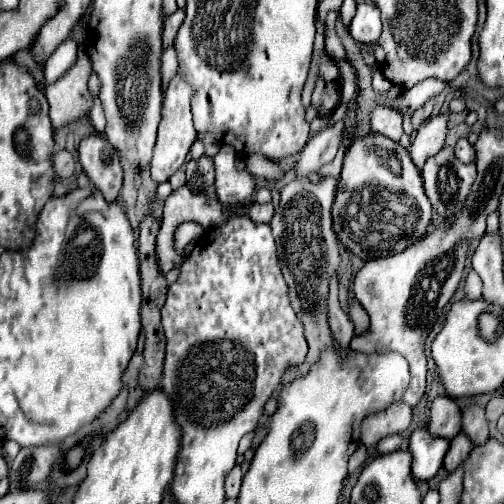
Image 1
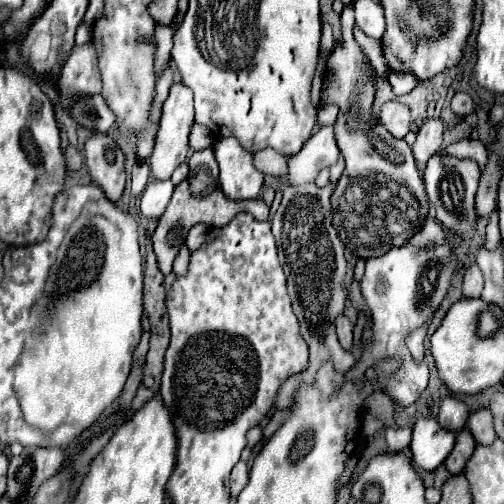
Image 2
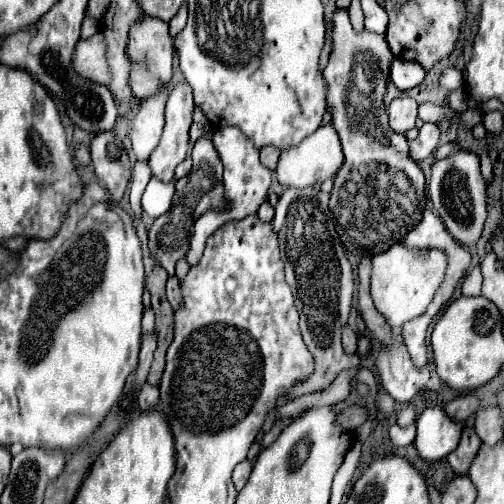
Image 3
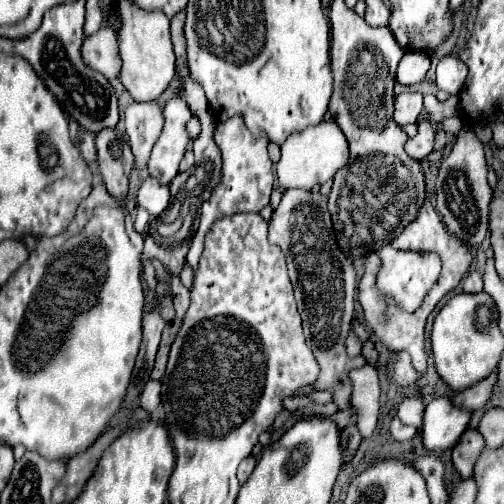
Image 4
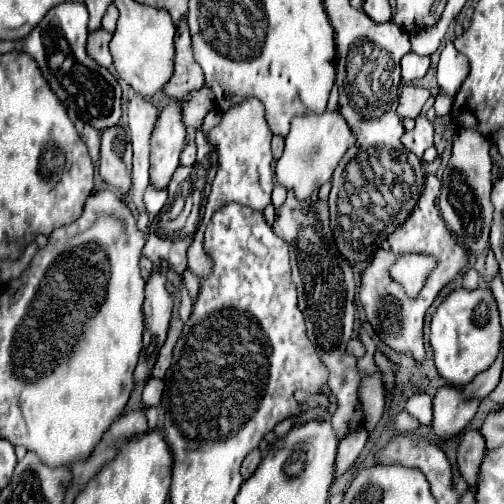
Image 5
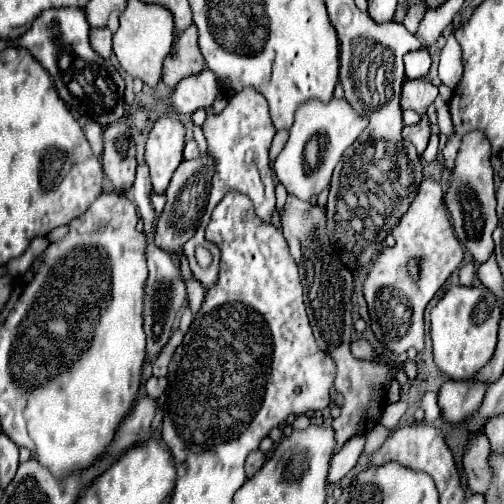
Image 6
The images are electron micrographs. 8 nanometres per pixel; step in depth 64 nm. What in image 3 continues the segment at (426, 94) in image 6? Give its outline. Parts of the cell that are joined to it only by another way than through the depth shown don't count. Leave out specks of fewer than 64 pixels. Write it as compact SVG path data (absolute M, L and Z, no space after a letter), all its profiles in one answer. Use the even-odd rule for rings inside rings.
M394 98L388 104L388 124L396 134L406 134L414 128L418 104L412 98Z

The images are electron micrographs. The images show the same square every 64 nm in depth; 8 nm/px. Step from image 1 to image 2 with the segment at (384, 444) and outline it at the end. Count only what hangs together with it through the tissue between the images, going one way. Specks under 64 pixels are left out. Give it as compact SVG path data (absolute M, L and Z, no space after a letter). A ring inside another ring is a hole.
M392 426L386 430L384 438L386 438L388 452L400 452L400 450L408 448L410 438L412 438L412 430L408 426Z

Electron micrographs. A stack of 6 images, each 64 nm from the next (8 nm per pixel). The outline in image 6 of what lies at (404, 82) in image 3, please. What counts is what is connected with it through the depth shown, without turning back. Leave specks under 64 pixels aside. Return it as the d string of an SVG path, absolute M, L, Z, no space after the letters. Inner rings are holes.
M416 50L416 52L408 52L404 56L404 68L406 68L406 78L408 80L416 80L428 74L430 68L430 54L428 50Z

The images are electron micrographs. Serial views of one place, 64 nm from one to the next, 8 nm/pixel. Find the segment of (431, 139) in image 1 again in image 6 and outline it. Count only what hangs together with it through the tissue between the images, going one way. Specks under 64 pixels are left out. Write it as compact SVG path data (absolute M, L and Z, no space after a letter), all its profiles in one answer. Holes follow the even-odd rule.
M426 114L420 116L420 122L414 124L414 126L404 126L402 130L402 138L412 142L416 146L416 152L422 154L428 146L428 140L430 140L430 118Z

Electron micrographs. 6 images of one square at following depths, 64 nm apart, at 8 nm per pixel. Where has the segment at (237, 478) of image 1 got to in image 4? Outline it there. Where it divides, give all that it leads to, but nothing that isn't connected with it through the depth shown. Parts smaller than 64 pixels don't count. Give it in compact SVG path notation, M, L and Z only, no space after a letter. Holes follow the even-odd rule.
M248 456L248 458L244 458L244 460L240 462L240 466L238 466L238 474L236 474L240 484L244 484L244 482L250 478L250 474L252 474L254 466L256 466L256 460L254 460L252 456Z

